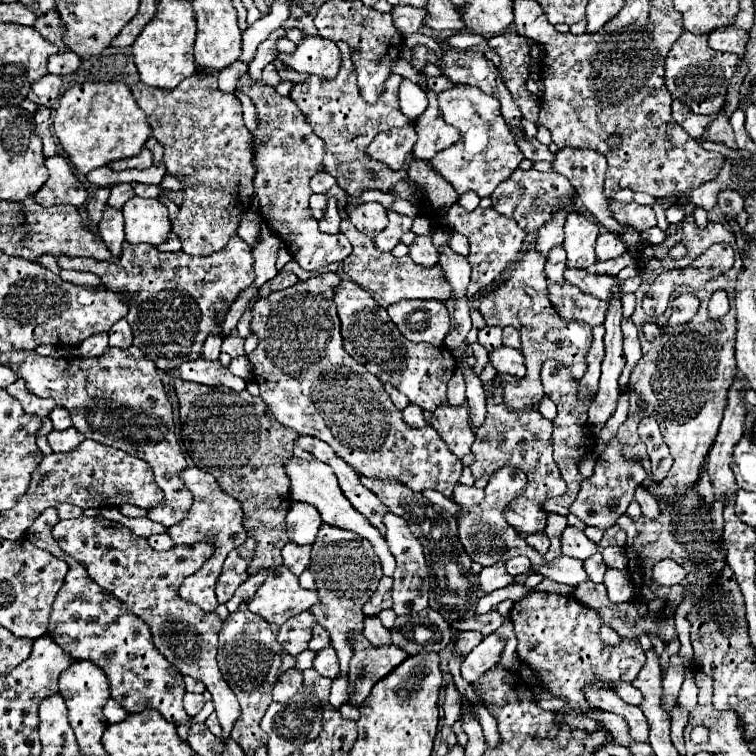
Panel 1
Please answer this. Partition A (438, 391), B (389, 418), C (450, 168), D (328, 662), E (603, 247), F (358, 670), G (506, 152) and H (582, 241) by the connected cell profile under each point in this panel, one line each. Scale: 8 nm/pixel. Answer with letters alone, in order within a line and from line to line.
A
B
C G
D
E
F
H

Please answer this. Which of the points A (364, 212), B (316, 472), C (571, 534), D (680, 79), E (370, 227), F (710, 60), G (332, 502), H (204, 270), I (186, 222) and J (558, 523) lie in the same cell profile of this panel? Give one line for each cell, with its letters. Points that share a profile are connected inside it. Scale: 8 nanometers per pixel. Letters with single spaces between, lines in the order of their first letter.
A E
B G
C
D F
H
I
J

